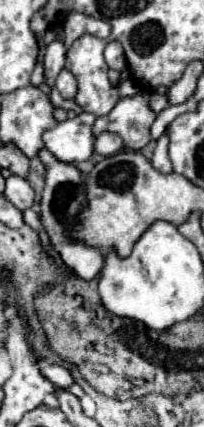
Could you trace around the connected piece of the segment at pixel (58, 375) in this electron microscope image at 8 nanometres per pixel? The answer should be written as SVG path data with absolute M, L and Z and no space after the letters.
M40 362L40 372L42 372L42 376L46 376L58 388L66 388L66 386L74 384L70 372L66 368L62 368L62 366L54 366L54 364Z

